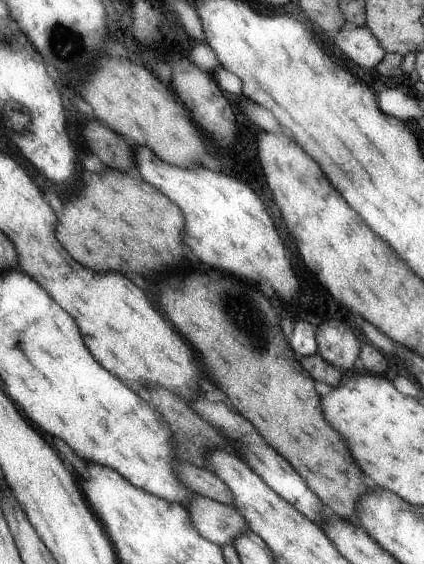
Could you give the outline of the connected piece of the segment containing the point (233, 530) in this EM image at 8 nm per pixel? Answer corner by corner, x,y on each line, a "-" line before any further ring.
195,495
186,503
195,529
206,539
221,545
231,544
249,524
233,505
225,505
205,496

